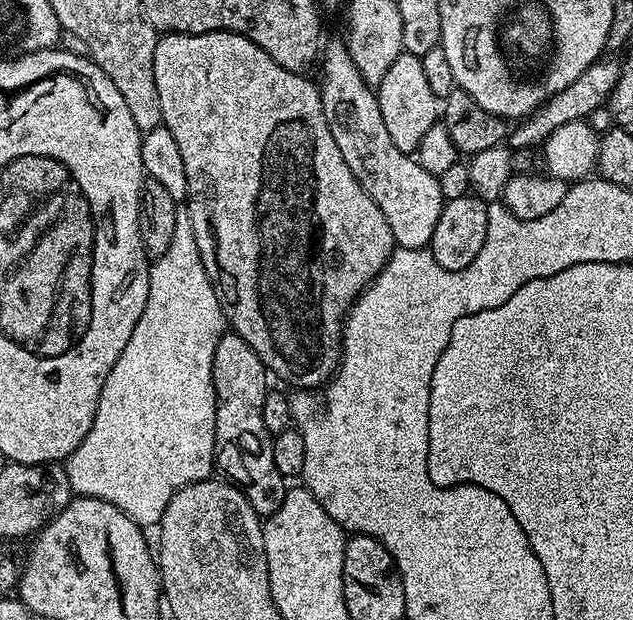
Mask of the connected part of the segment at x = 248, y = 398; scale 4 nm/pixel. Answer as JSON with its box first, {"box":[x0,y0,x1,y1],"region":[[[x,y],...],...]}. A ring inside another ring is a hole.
{"box":[212,332,288,516],"region":[[[233,332],[223,334],[222,339],[216,344],[216,352],[212,356],[212,384],[218,401],[212,458],[217,469],[219,466],[227,474],[225,477],[241,490],[259,516],[269,516],[276,512],[288,491],[287,479],[276,472],[276,464],[272,460],[273,437],[268,432],[268,428],[264,428],[264,396],[268,392],[266,378],[268,379],[266,366],[260,360],[260,356],[256,356],[256,352],[252,352],[252,348],[248,348],[244,339]]]}

